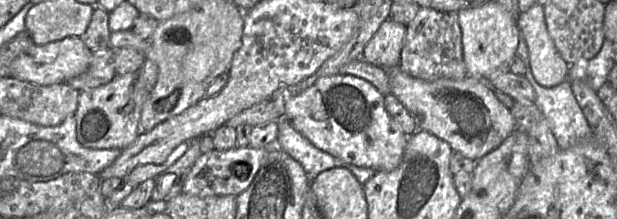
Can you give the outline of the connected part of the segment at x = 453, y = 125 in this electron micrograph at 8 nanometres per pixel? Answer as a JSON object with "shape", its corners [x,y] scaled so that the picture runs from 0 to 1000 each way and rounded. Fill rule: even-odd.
{"shape":[[[648,297],[622,315],[632,429],[674,543],[677,594],[723,644],[736,694],[768,740],[809,671],[836,584],[827,498],[806,452],[801,406],[783,361],[757,342],[750,365],[713,356],[687,370],[661,342]]]}

